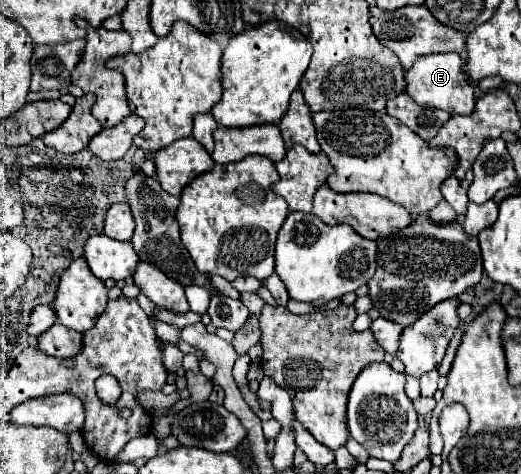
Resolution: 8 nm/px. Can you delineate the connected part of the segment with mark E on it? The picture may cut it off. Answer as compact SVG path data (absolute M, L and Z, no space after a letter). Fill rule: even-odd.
M437 53L437 55L421 55L415 65L405 73L407 77L407 93L415 103L433 105L437 109L449 111L449 115L469 115L475 109L475 89L469 83L465 71L465 61L457 53Z

